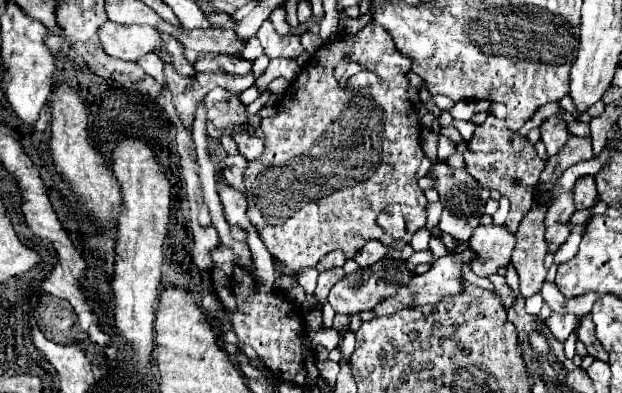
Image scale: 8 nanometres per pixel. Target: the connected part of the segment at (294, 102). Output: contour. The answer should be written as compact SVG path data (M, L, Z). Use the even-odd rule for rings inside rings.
M372 21L356 35L346 35L324 43L282 95L278 115L262 119L260 127L266 133L266 149L262 157L258 161L250 161L246 169L246 215L258 229L266 249L288 269L300 271L304 267L314 267L330 251L342 251L346 259L354 259L370 239L378 239L386 247L402 249L406 243L410 243L412 235L426 225L428 199L418 187L416 179L424 151L420 147L420 121L406 95L408 79L404 75L408 69L410 59L398 53L386 29ZM346 53L350 53L350 62L358 62L363 68L380 75L382 83L356 91L338 87L334 67ZM390 205L402 207L406 221L406 233L402 239L392 239L376 221L378 215Z

